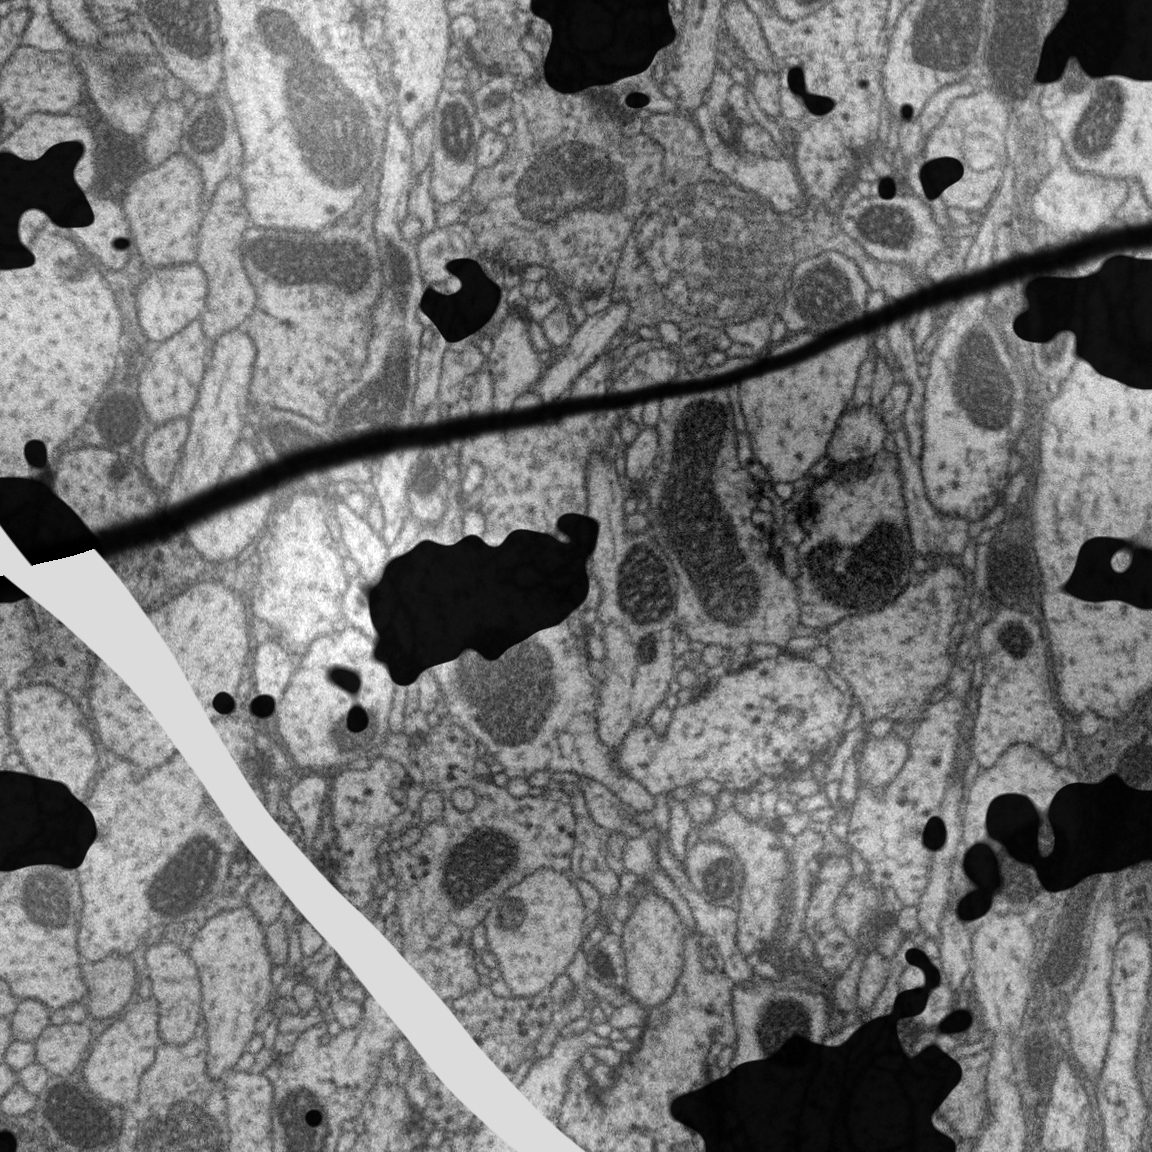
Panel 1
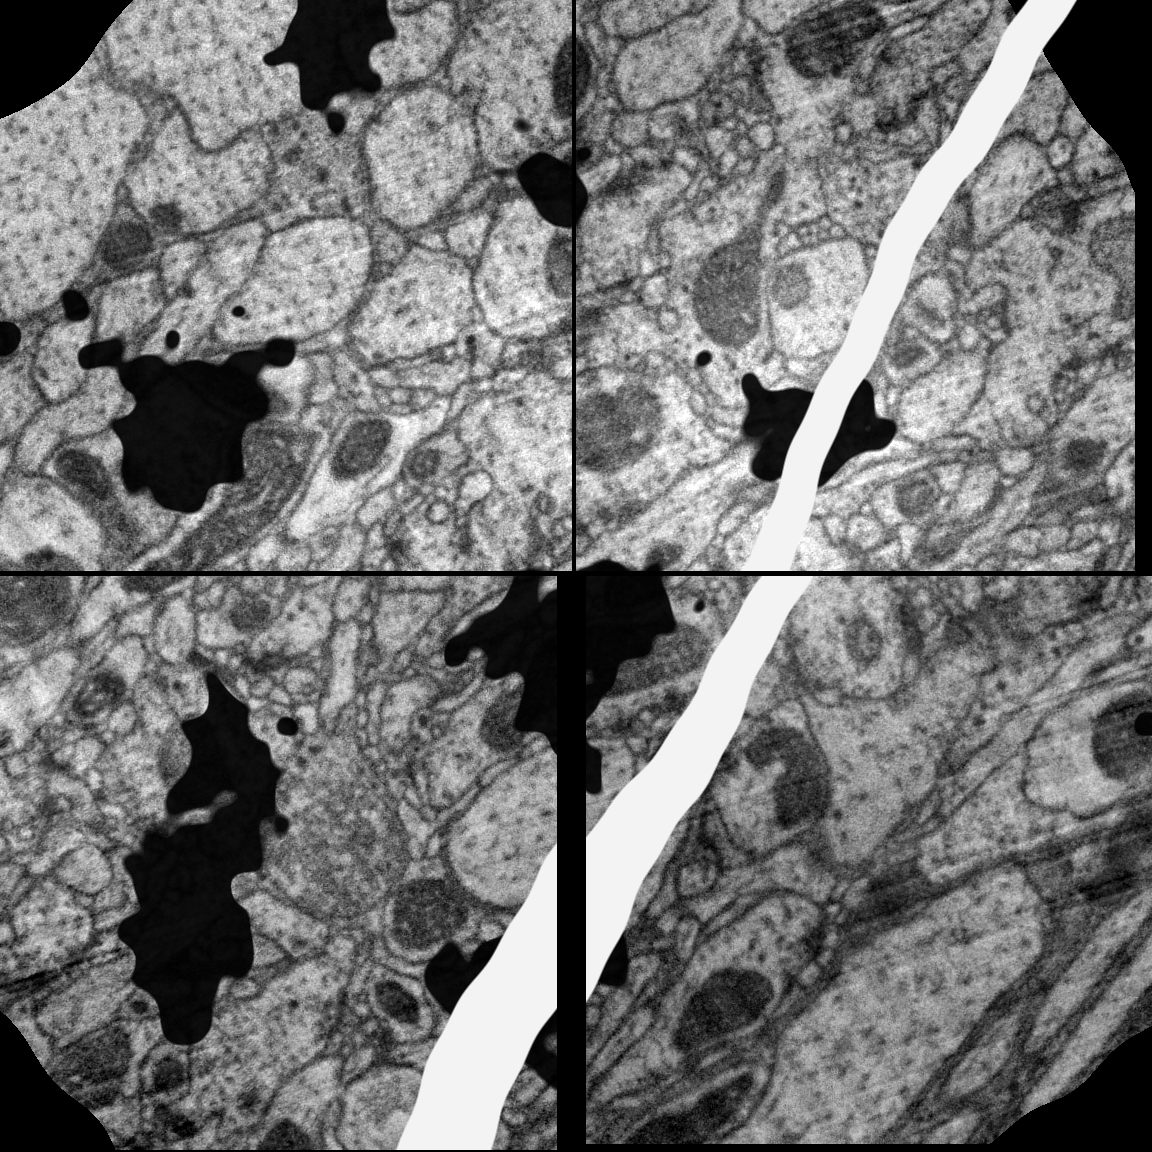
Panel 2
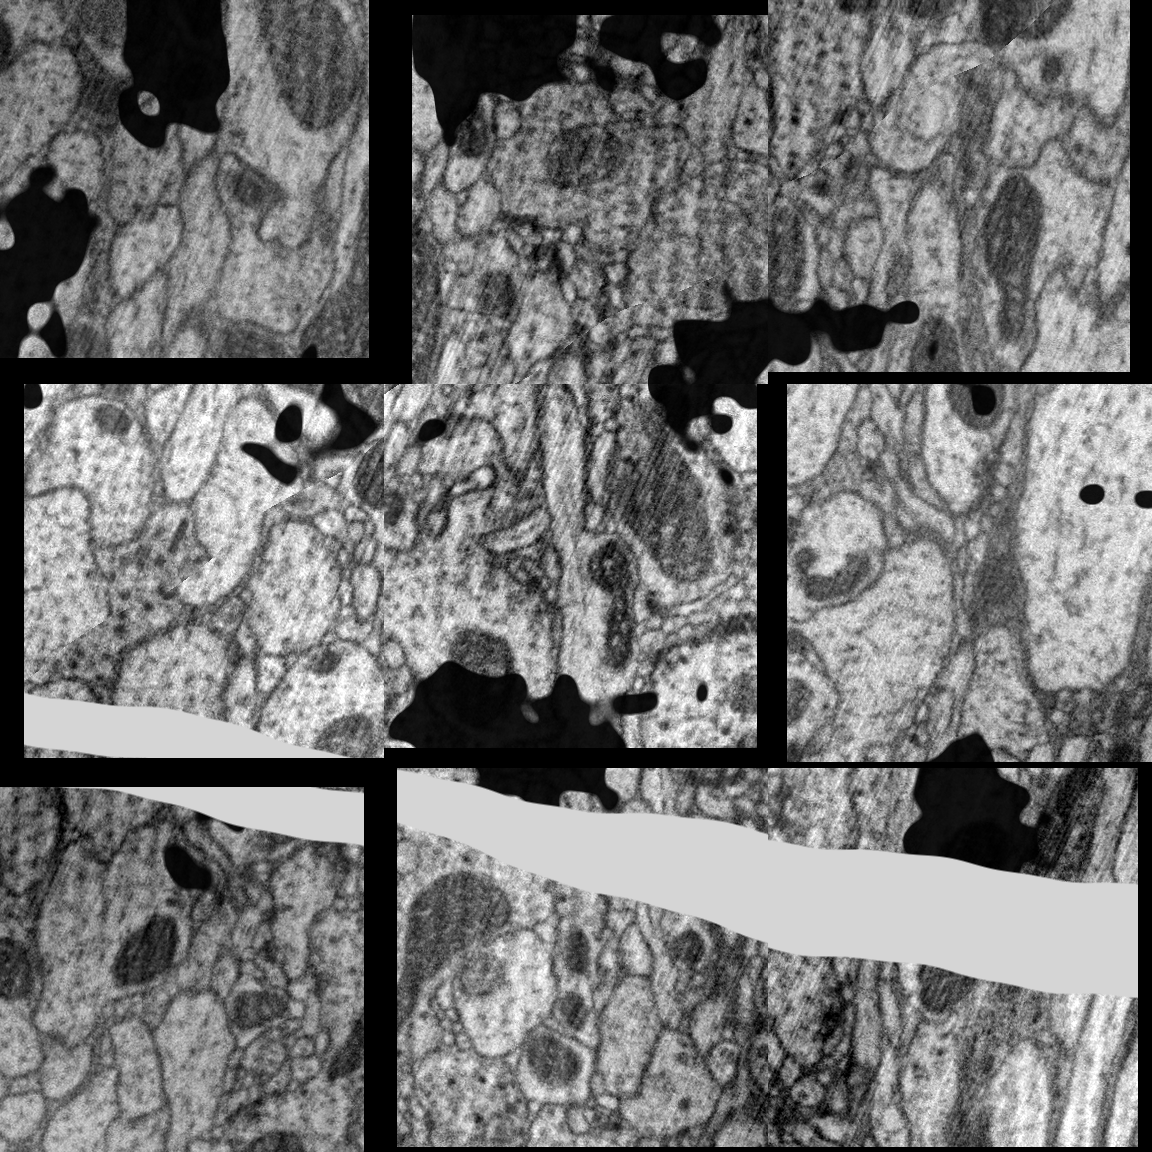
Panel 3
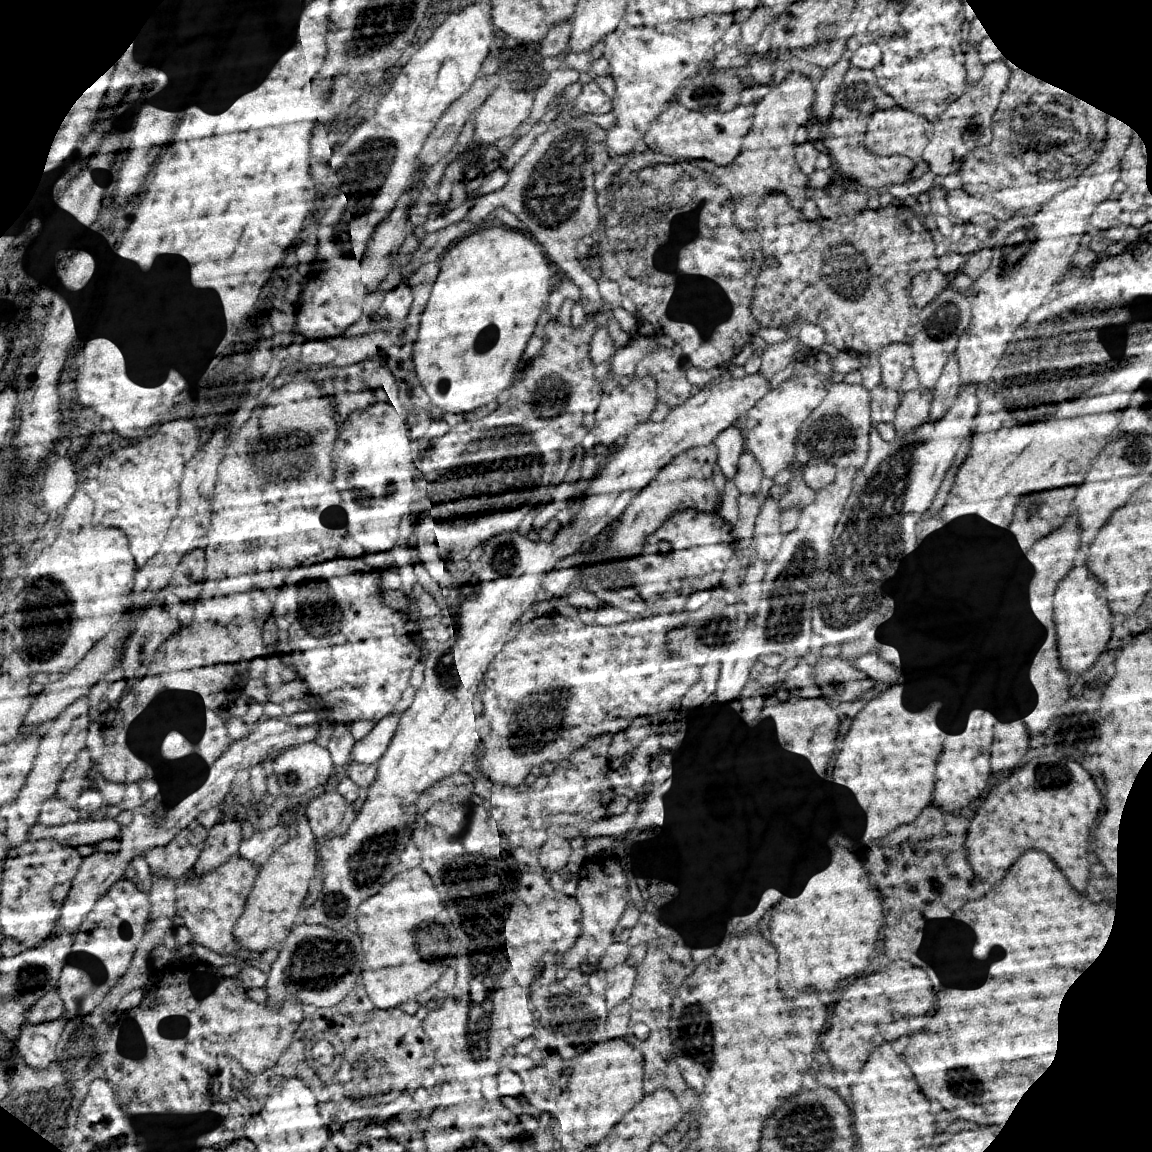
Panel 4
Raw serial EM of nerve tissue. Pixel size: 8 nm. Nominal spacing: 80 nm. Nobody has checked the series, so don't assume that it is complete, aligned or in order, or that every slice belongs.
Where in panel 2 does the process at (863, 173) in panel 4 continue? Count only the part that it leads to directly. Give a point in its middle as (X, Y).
(114, 903)

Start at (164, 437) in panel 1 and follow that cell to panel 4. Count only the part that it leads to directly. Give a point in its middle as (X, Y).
(1011, 739)

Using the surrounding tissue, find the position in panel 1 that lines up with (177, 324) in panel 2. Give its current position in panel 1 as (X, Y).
(209, 422)

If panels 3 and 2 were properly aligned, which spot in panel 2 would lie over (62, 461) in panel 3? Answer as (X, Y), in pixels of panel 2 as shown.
(170, 148)

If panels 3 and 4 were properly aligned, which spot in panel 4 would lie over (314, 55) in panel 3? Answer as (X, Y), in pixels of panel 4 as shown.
(1057, 356)

